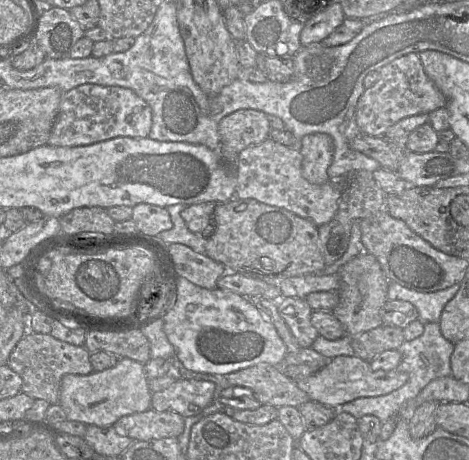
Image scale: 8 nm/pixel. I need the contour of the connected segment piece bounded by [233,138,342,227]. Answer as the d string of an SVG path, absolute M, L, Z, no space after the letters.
M270 138L249 146L238 153L236 161L237 186L233 199L254 199L266 205L292 212L313 222L317 227L329 222L336 213L342 187L338 181L328 180L323 184L312 184L302 175L302 155L296 147L288 147Z

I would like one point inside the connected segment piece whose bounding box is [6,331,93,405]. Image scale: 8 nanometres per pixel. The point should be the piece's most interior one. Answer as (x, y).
(41, 360)

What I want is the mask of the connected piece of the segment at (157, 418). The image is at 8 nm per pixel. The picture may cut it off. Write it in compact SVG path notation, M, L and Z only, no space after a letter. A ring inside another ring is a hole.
M150 408L121 417L113 427L133 441L177 438L184 430L184 418L176 412L157 412Z

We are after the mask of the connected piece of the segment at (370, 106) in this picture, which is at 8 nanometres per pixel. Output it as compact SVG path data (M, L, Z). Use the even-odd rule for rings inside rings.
M409 53L378 69L377 80L358 98L355 120L362 134L381 137L401 119L429 114L446 104L446 97L425 73L419 54Z

